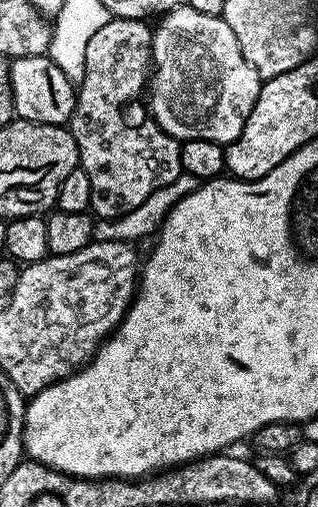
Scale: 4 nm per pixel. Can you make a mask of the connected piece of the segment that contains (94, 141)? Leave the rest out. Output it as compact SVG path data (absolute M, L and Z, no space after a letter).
M122 16L111 19L105 26L100 27L98 31L91 37L91 42L87 44L86 54L86 73L83 74L83 80L77 88L77 105L73 111L73 117L68 122L68 129L72 132L75 142L77 143L77 158L79 166L87 174L87 178L91 178L91 202L89 207L94 217L103 220L114 220L123 214L127 214L131 210L135 210L135 206L139 206L142 202L147 202L147 198L155 190L166 188L171 182L175 182L175 178L183 175L181 170L181 144L174 136L169 136L163 129L159 127L156 120L153 119L146 101L143 99L143 89L146 87L147 81L151 75L151 57L153 55L153 28L148 25L145 20L132 20L131 18L123 18Z

